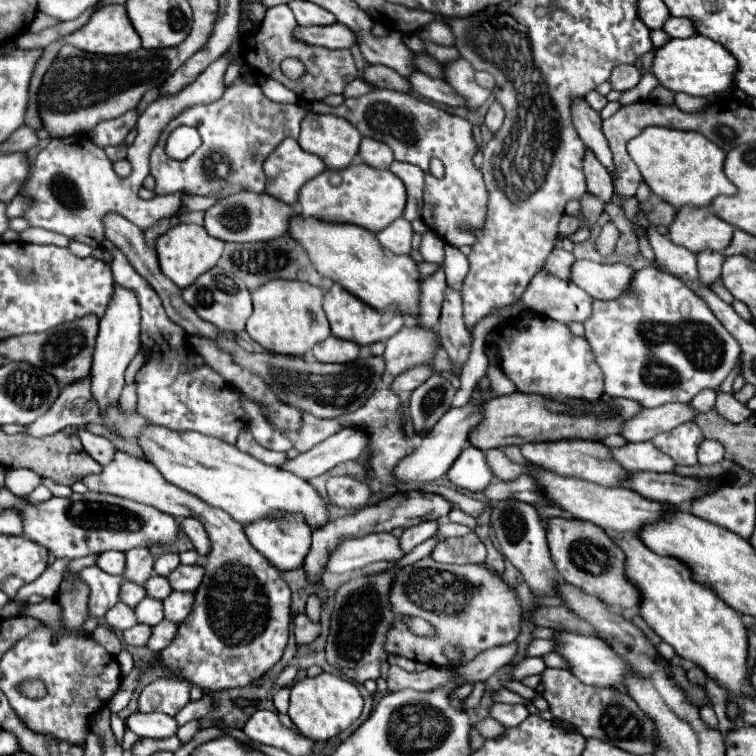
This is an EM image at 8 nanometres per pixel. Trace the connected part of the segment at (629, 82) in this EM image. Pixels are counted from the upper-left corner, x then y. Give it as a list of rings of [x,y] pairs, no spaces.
[[[618,65],[612,69],[612,75],[610,75],[610,83],[612,83],[612,89],[616,91],[626,91],[626,89],[632,89],[638,85],[640,81],[640,71],[634,67],[634,65]]]

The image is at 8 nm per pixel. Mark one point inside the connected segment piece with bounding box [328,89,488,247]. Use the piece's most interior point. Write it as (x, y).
(454, 206)

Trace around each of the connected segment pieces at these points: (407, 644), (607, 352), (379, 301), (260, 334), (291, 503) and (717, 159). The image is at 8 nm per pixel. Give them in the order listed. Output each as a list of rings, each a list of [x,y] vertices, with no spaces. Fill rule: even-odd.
[[[424,557],[412,565],[402,567],[392,581],[390,593],[388,593],[388,603],[396,615],[392,627],[388,629],[386,641],[384,641],[384,649],[386,653],[392,655],[402,655],[426,665],[434,665],[434,667],[442,667],[442,665],[450,665],[454,667],[450,661],[444,661],[444,653],[442,647],[448,641],[456,641],[456,645],[464,645],[464,661],[468,663],[470,657],[476,657],[476,653],[490,649],[490,647],[498,647],[498,645],[508,645],[516,639],[516,635],[520,633],[520,621],[522,621],[522,609],[520,609],[520,601],[516,599],[514,591],[506,587],[506,583],[502,581],[500,575],[488,571],[484,565],[446,565],[446,563],[438,563],[430,557]],[[410,615],[418,615],[422,619],[426,619],[432,627],[434,627],[434,635],[432,637],[420,637],[416,633],[412,633],[408,629],[408,625],[404,625],[404,617]]]
[[[648,265],[634,273],[628,289],[610,301],[594,301],[594,313],[584,323],[586,341],[590,343],[596,363],[604,373],[606,395],[634,399],[644,407],[664,403],[690,403],[704,389],[718,389],[736,367],[740,343],[724,329],[708,305],[692,293],[680,279]]]
[[[294,215],[290,219],[290,235],[296,243],[302,245],[312,267],[320,275],[332,279],[334,283],[340,283],[346,291],[350,291],[364,303],[374,305],[374,309],[398,303],[404,315],[410,317],[416,315],[418,287],[420,287],[416,275],[416,263],[408,255],[394,255],[382,249],[372,231],[350,223],[348,225],[330,223],[318,217]]]
[[[268,281],[252,293],[254,313],[248,319],[248,335],[264,349],[280,355],[302,357],[330,335],[330,325],[322,309],[322,289],[302,281]]]
[[[152,423],[138,431],[136,441],[144,457],[162,473],[168,483],[200,497],[212,507],[224,509],[238,523],[256,521],[272,515],[274,511],[304,513],[310,527],[320,527],[328,519],[326,501],[308,481],[274,465],[266,465],[240,451],[236,445],[228,445],[216,437],[196,431],[172,431]]]
[[[646,127],[638,137],[628,141],[628,153],[652,193],[676,209],[688,205],[708,207],[714,197],[736,193],[736,187],[724,175],[726,153],[718,145],[712,145],[702,133]]]

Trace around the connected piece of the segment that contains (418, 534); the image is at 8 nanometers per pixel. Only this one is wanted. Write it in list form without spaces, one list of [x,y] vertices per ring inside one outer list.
[[[426,521],[426,523],[414,525],[410,529],[404,529],[404,533],[400,535],[400,549],[404,553],[410,553],[416,545],[434,537],[436,535],[436,525],[438,525],[438,521]]]

